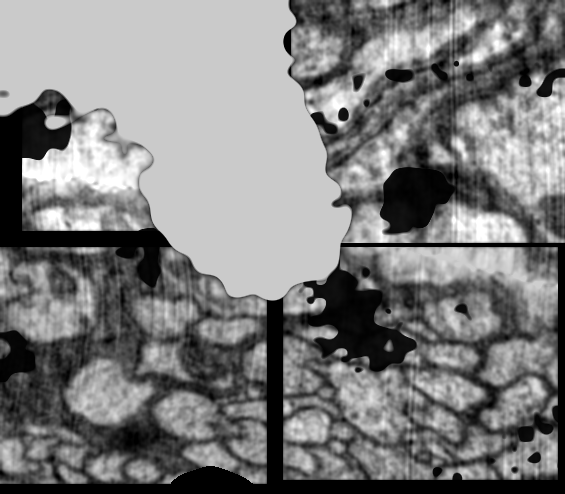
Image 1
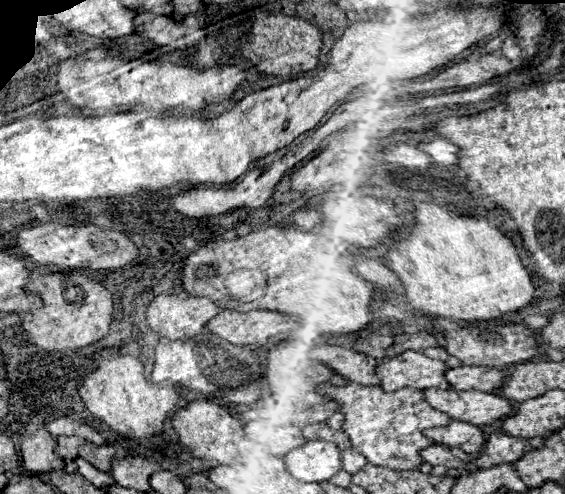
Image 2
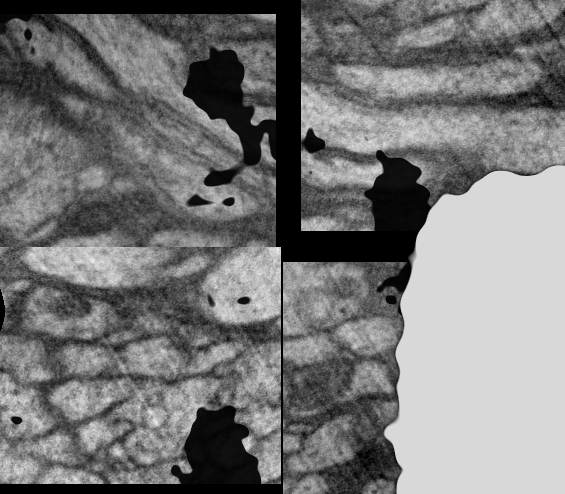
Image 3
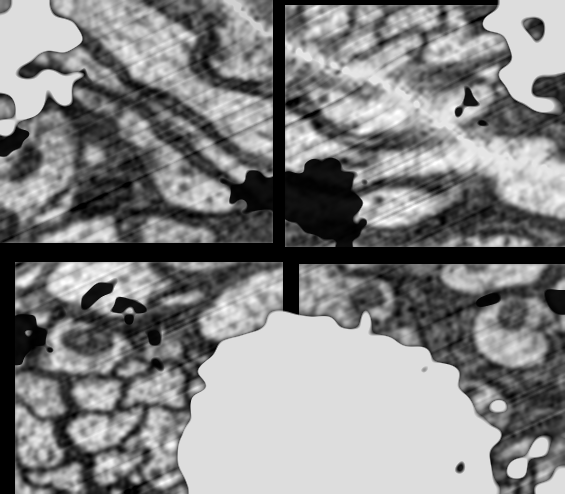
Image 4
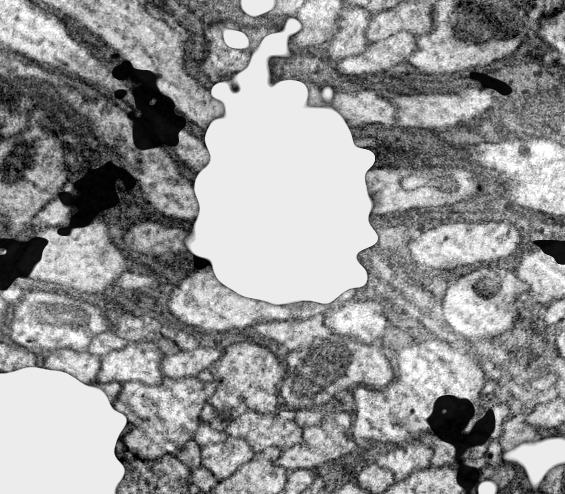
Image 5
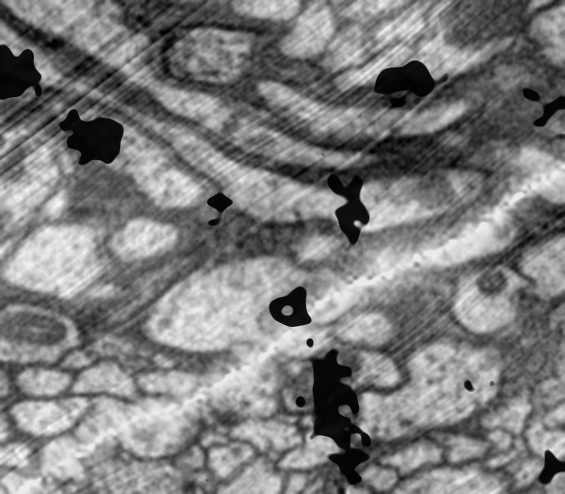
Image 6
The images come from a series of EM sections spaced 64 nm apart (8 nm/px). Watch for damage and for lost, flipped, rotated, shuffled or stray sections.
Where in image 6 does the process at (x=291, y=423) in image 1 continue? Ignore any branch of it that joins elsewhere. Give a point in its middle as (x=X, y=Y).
(x=221, y=462)

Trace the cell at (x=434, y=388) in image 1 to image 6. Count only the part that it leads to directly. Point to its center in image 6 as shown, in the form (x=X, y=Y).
(x=40, y=419)

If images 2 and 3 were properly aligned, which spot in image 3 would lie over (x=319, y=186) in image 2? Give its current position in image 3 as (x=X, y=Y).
(x=241, y=214)

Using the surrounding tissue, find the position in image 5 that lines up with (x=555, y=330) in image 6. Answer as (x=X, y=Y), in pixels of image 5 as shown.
(x=544, y=331)

